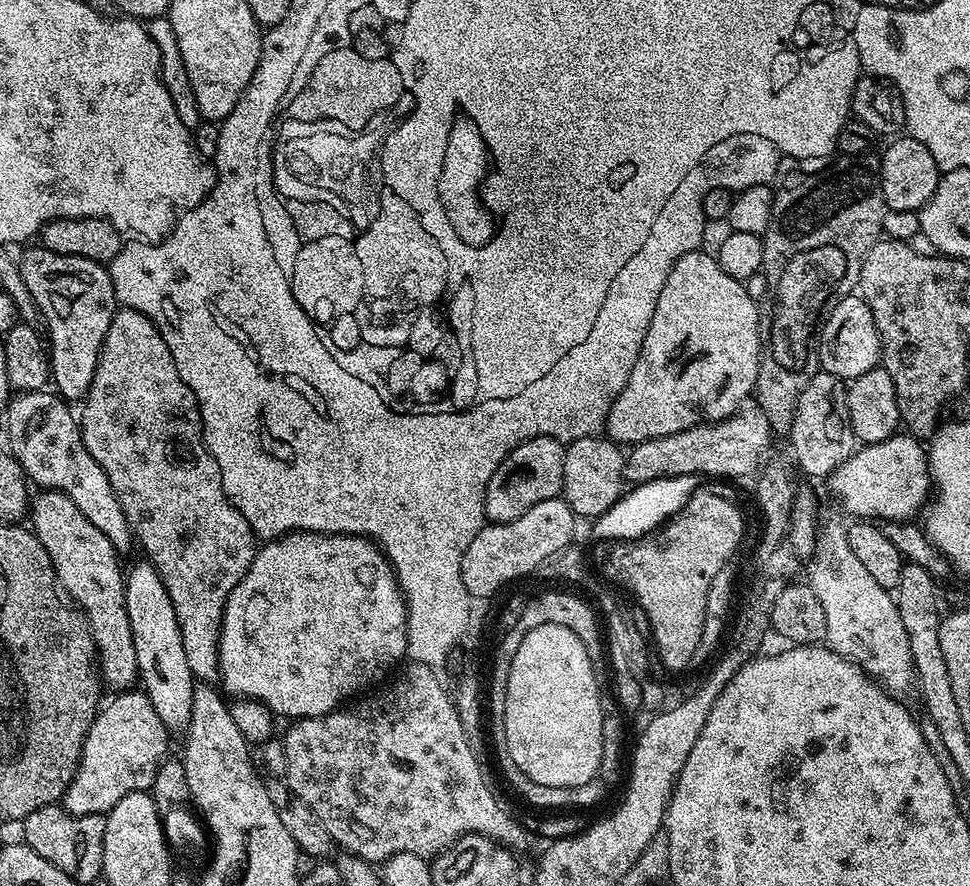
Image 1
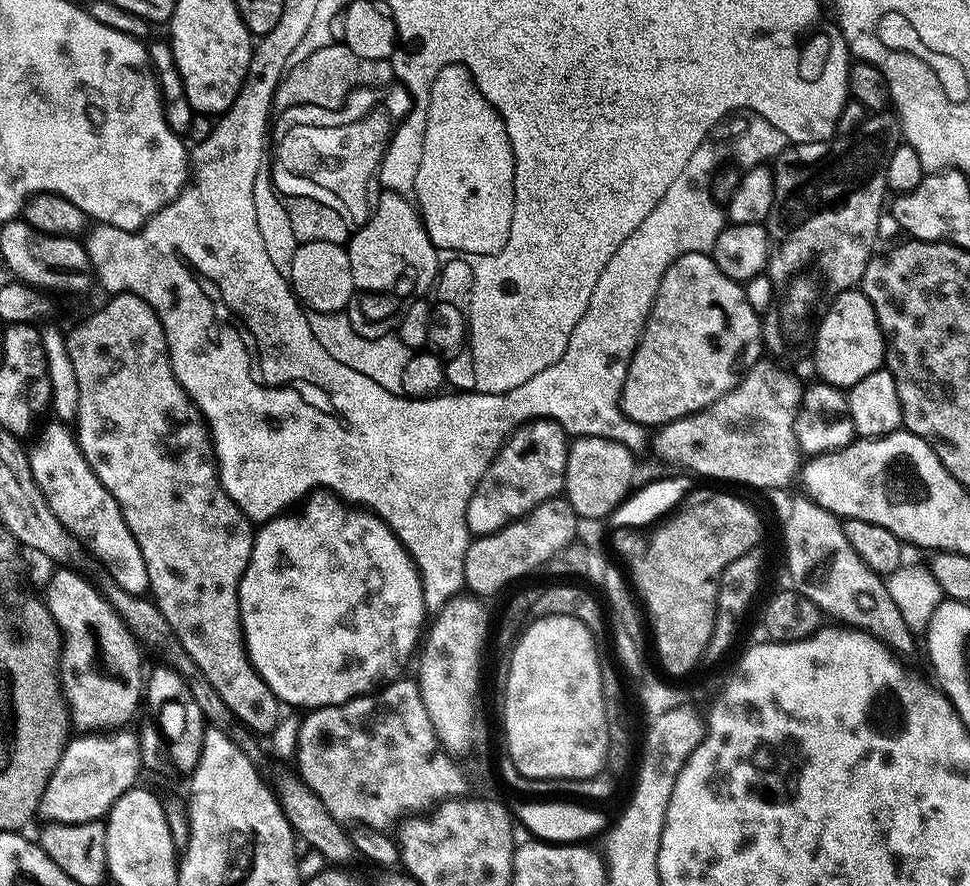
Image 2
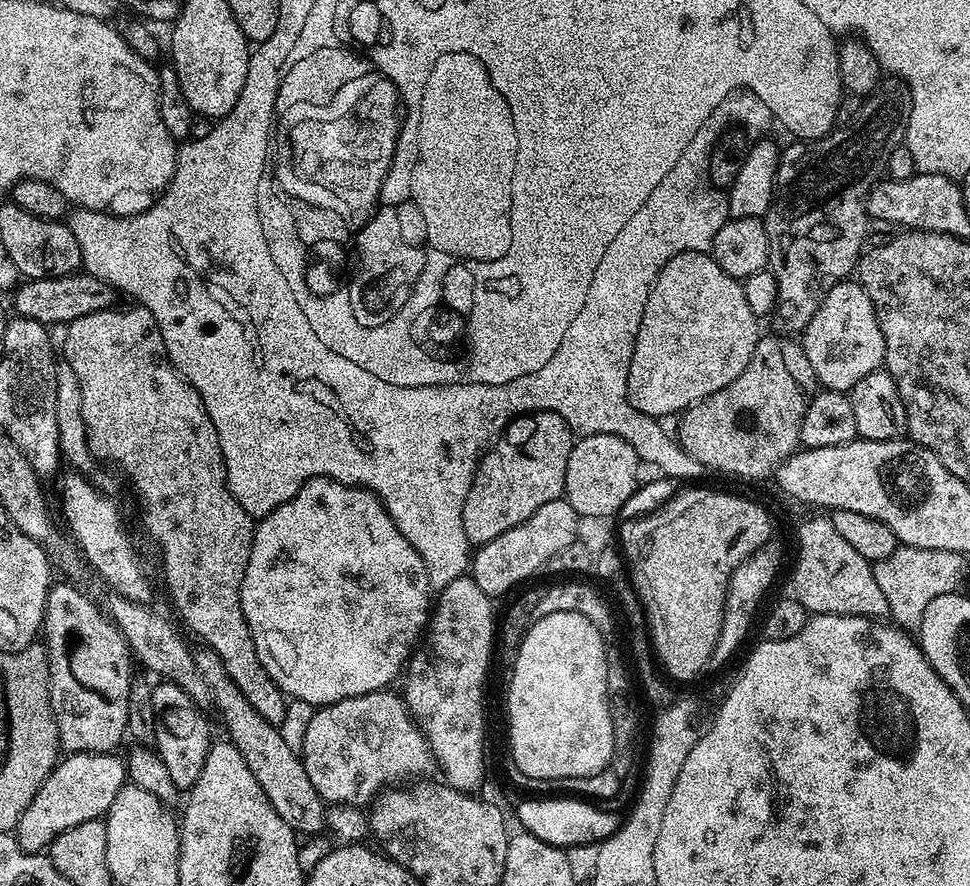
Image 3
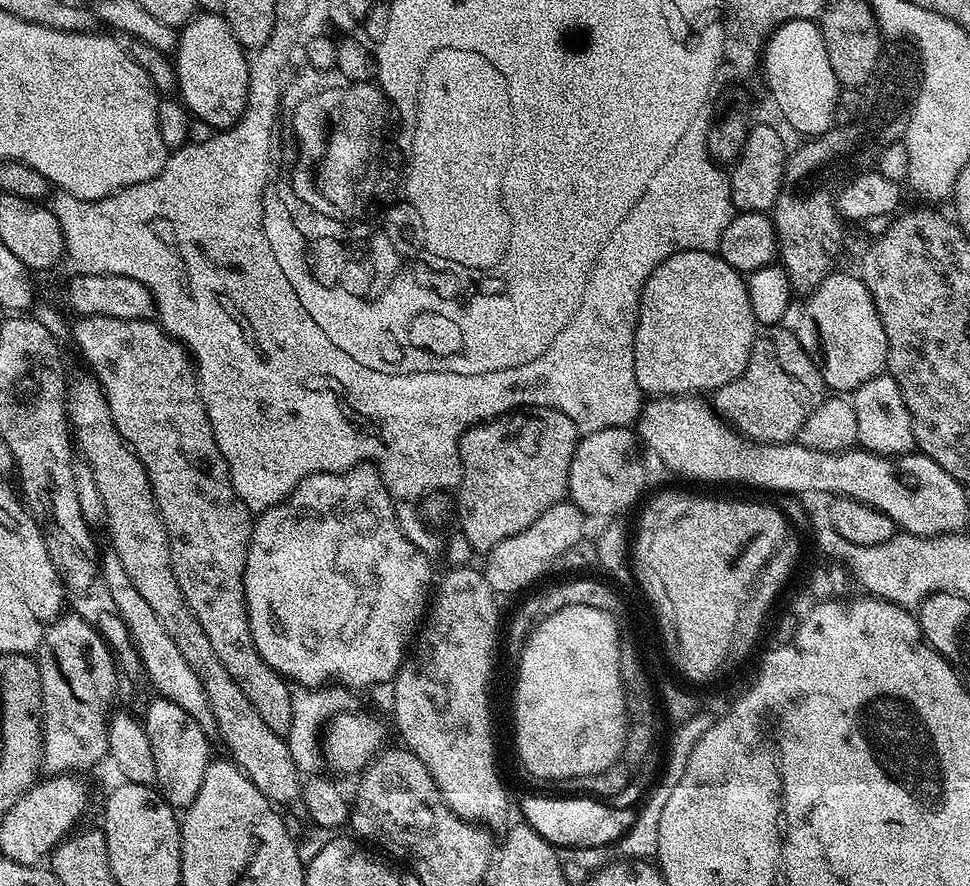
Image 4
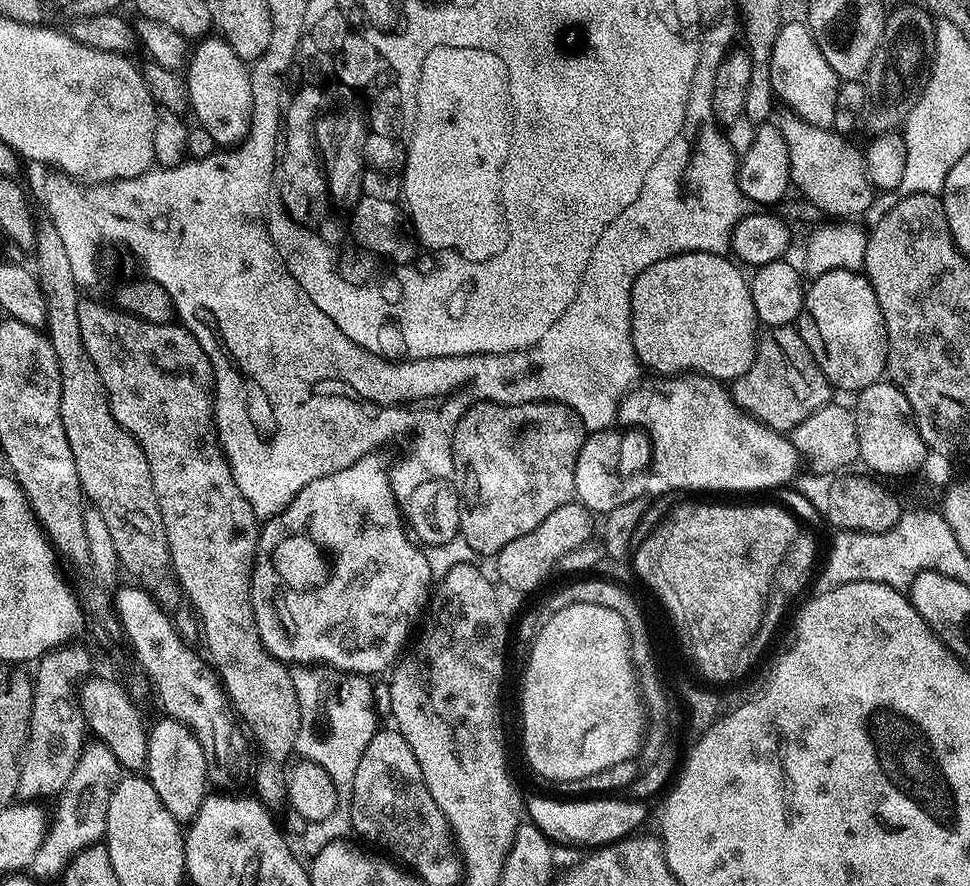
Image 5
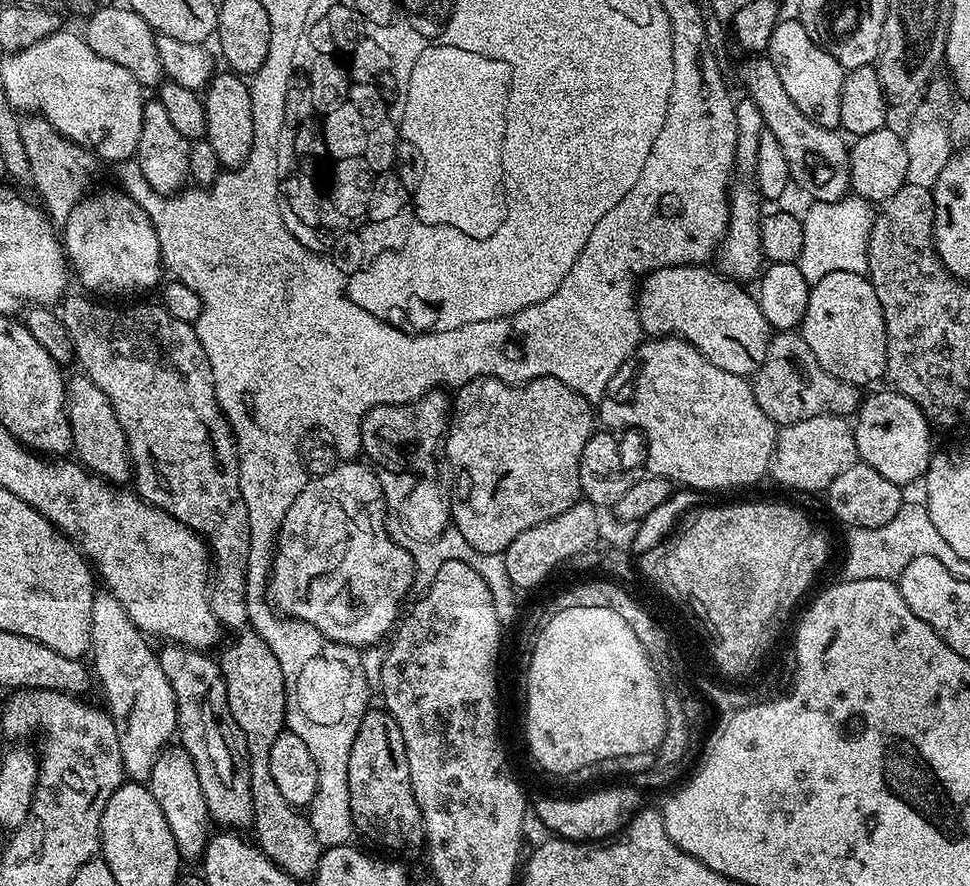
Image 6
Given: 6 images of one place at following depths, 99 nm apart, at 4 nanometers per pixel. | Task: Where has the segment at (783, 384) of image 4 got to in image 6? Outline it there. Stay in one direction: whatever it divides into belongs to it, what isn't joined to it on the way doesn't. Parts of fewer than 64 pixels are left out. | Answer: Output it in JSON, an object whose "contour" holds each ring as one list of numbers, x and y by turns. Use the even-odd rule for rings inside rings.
{"contour":[[796,330,776,332,771,337,766,362,762,362,762,366,758,369,756,375,751,377,750,383,758,406,762,406,764,413,777,426,797,424,806,418,814,418,815,416,842,416,848,418,859,409,862,403,861,389,855,384,842,382,838,378,834,378,834,374,827,372,818,362,818,358,814,358,810,346,806,346,803,335]]}

